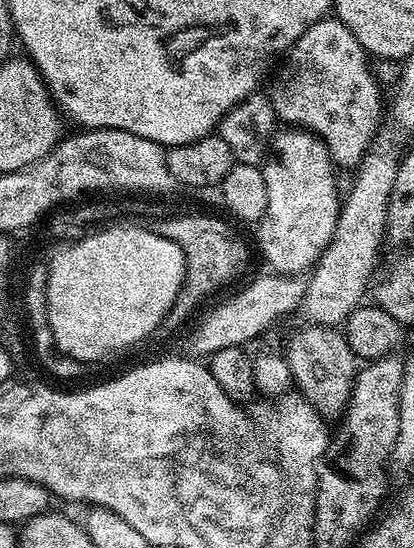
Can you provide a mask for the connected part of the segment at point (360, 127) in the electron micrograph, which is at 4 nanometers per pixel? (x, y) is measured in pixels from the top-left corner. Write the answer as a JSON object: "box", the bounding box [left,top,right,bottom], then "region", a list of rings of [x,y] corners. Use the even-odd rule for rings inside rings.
{"box":[269,17,383,169],"region":[[[326,17],[311,25],[291,46],[285,58],[277,75],[272,76],[274,79],[269,89],[272,108],[278,120],[286,126],[320,135],[336,166],[351,169],[359,165],[380,128],[380,119],[383,119],[383,99],[381,103],[381,93],[369,69],[370,60],[366,51],[342,22],[335,17]]]}

